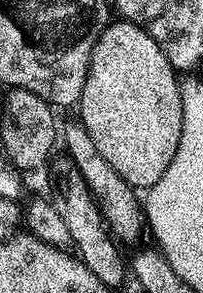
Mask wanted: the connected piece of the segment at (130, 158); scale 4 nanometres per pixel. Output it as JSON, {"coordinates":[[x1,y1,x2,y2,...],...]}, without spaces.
{"coordinates":[[125,19,111,20,90,56,90,74,86,77,76,112,92,143,96,143,100,155,104,155,116,175,136,191,151,189,160,175,168,171,168,163,172,163,172,155,176,155,176,147,180,147,184,115,179,74,172,63,168,63,164,51,160,51,156,39,152,39,146,30]]}

